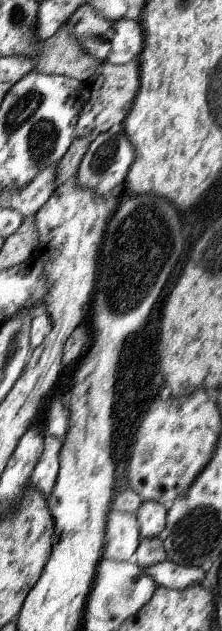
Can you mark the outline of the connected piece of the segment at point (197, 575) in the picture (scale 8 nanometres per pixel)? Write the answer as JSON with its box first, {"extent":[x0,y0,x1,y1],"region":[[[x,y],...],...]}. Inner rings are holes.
{"extent":[144,559,205,590],"region":[[[167,559],[160,564],[144,568],[144,574],[148,574],[152,580],[156,580],[156,584],[159,586],[170,590],[184,590],[186,586],[203,584],[205,581],[205,573],[201,567],[178,566]]]}

